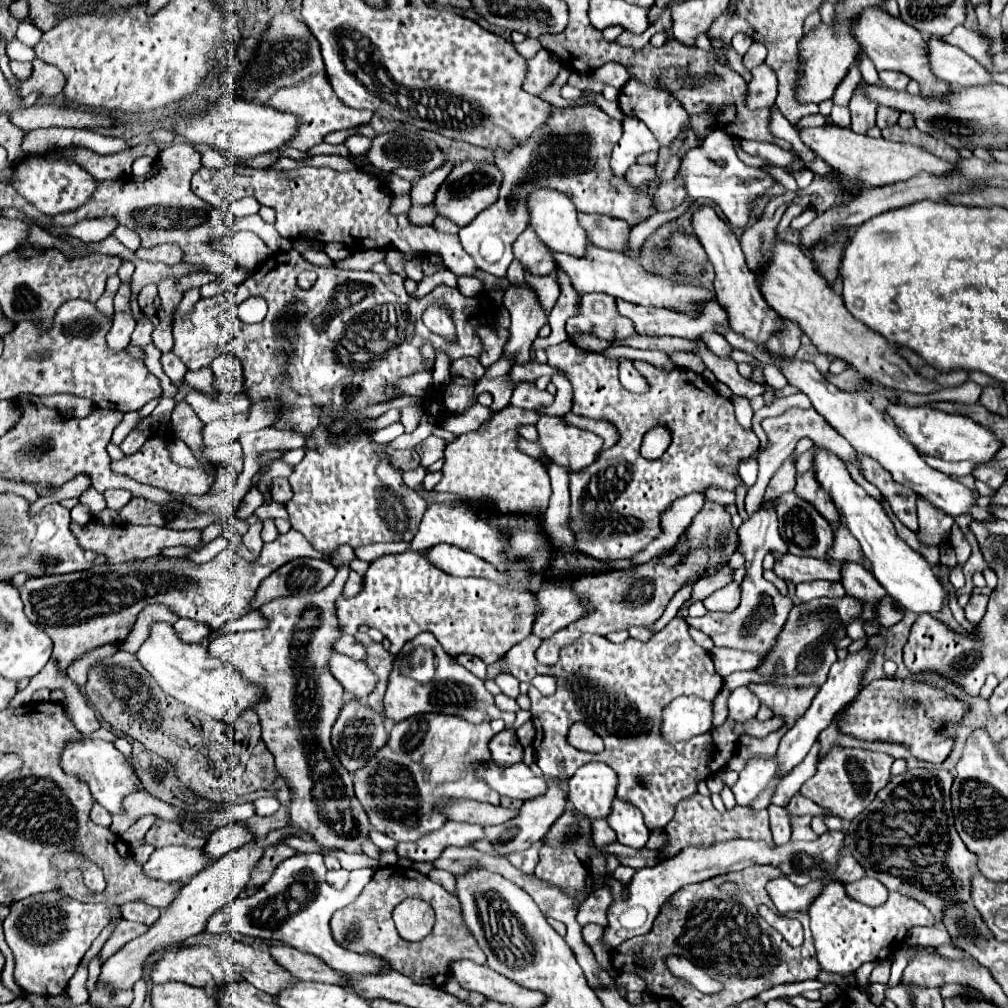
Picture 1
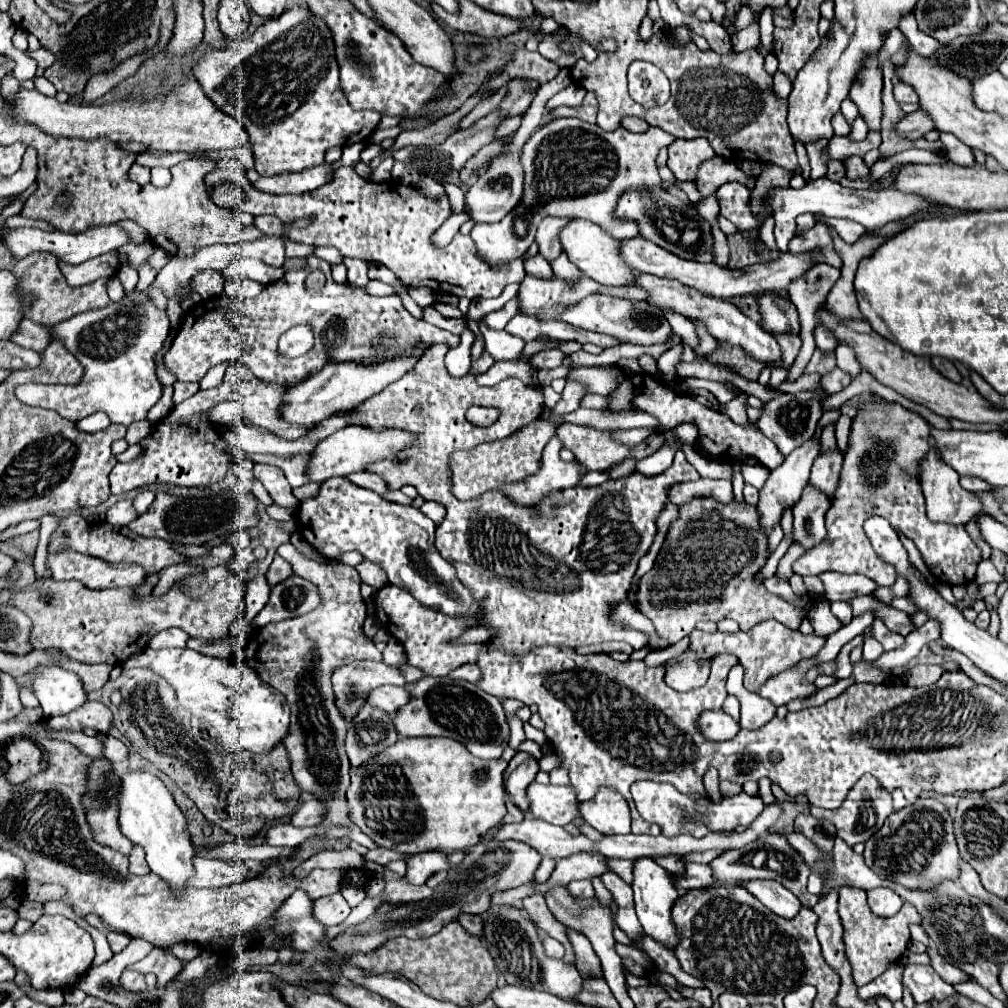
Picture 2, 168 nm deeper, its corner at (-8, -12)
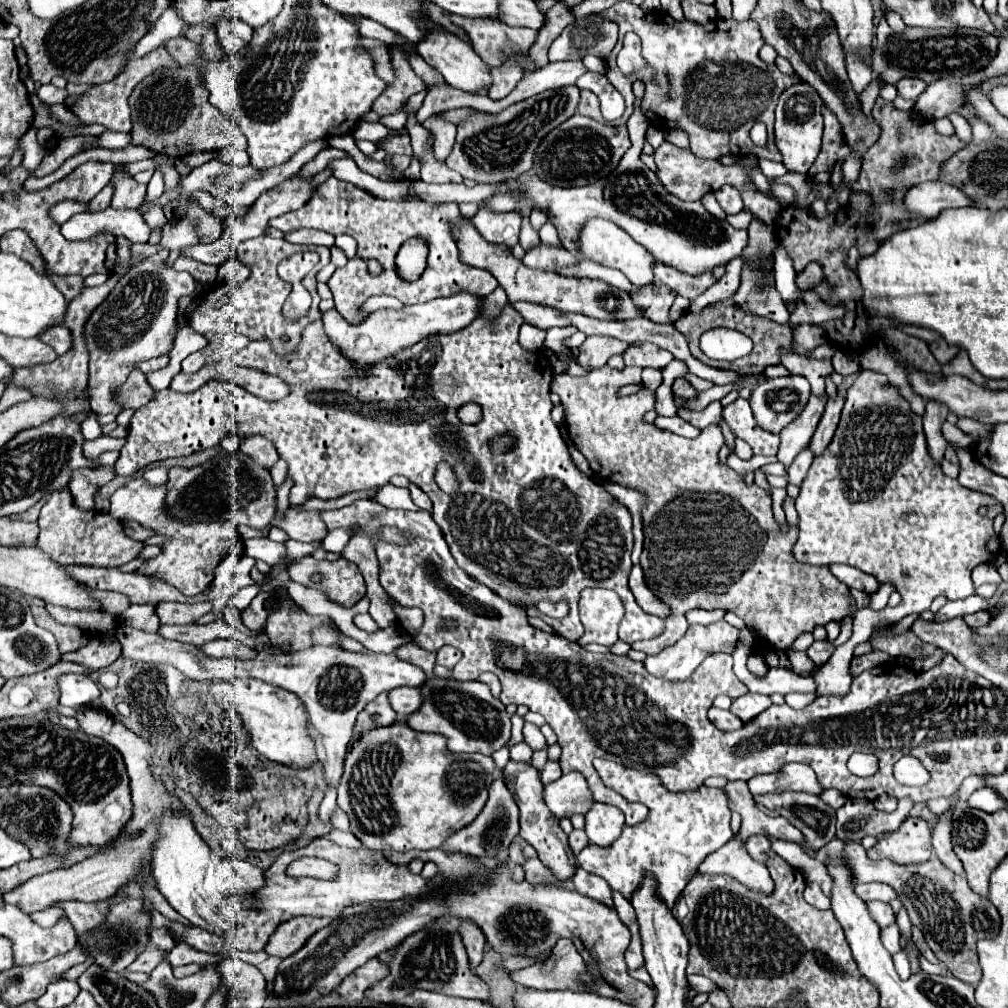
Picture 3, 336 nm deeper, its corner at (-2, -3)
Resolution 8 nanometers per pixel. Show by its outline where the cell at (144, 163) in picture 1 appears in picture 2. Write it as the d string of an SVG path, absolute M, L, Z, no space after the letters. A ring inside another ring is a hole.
M154 167L152 169L152 183L156 187L166 187L170 183L172 175L170 175L170 169L164 169L164 167Z

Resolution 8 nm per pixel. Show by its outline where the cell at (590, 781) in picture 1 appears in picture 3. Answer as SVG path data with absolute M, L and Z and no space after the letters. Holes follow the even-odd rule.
M594 802L586 814L586 834L592 844L608 846L612 844L624 828L624 816L620 808L610 804Z

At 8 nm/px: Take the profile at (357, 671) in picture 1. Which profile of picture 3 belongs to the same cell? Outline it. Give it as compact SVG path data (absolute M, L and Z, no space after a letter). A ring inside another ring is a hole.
M394 688L388 692L388 700L400 716L406 716L406 714L418 710L422 704L418 688Z

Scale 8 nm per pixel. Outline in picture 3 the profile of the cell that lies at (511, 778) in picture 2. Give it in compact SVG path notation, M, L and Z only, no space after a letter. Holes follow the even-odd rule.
M508 760L506 768L504 768L506 778L510 780L514 794L516 794L516 804L520 808L520 836L532 844L538 852L538 858L560 878L566 880L574 874L576 870L576 858L570 852L568 846L568 836L562 832L562 828L558 826L558 818L546 808L544 800L542 800L542 782L540 782L540 772L528 764L528 762L514 762Z

